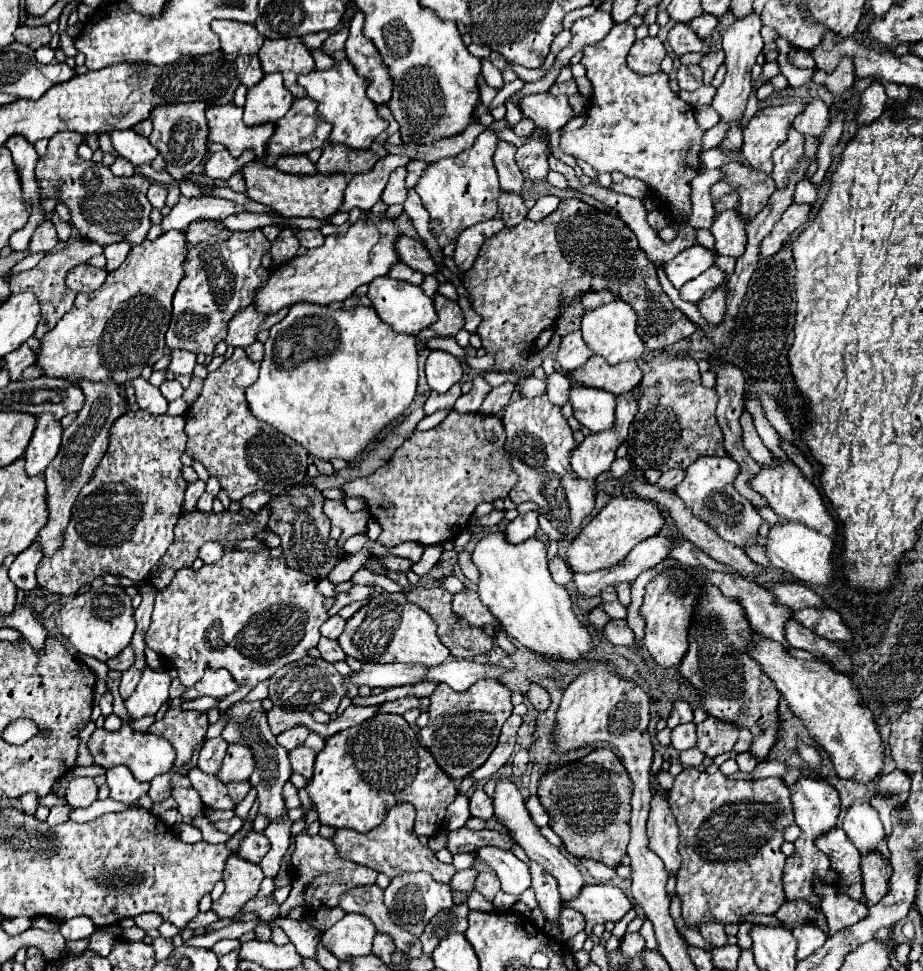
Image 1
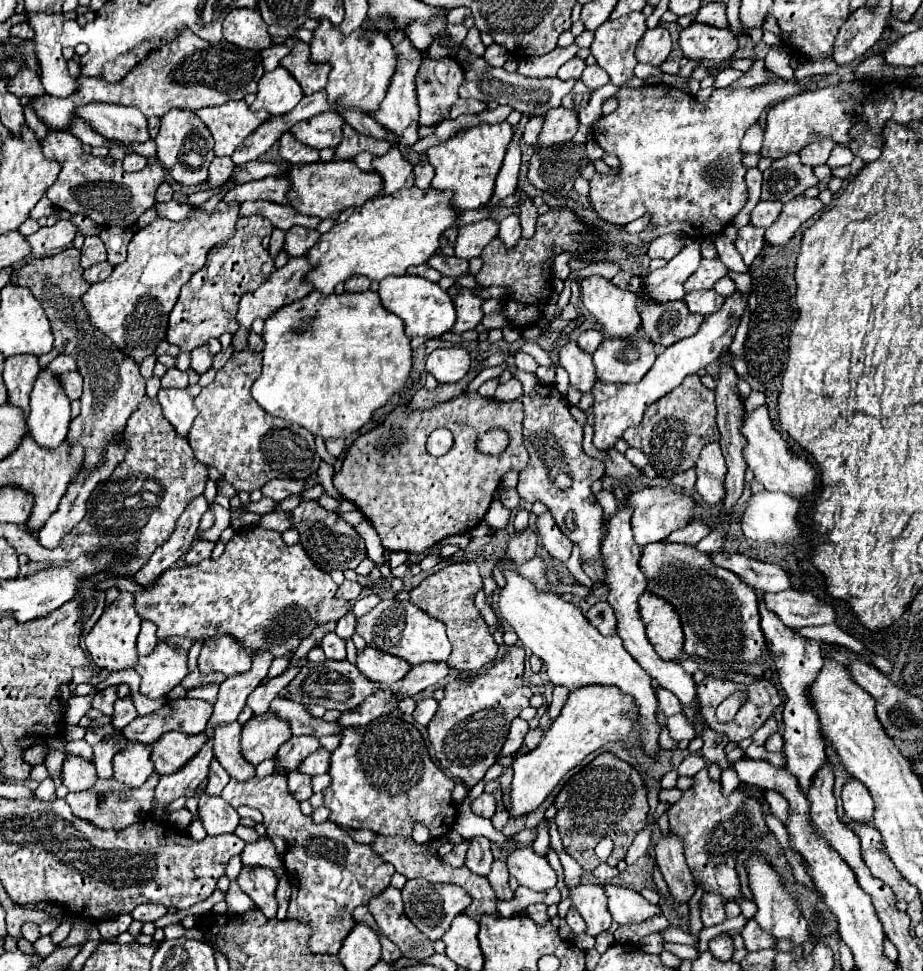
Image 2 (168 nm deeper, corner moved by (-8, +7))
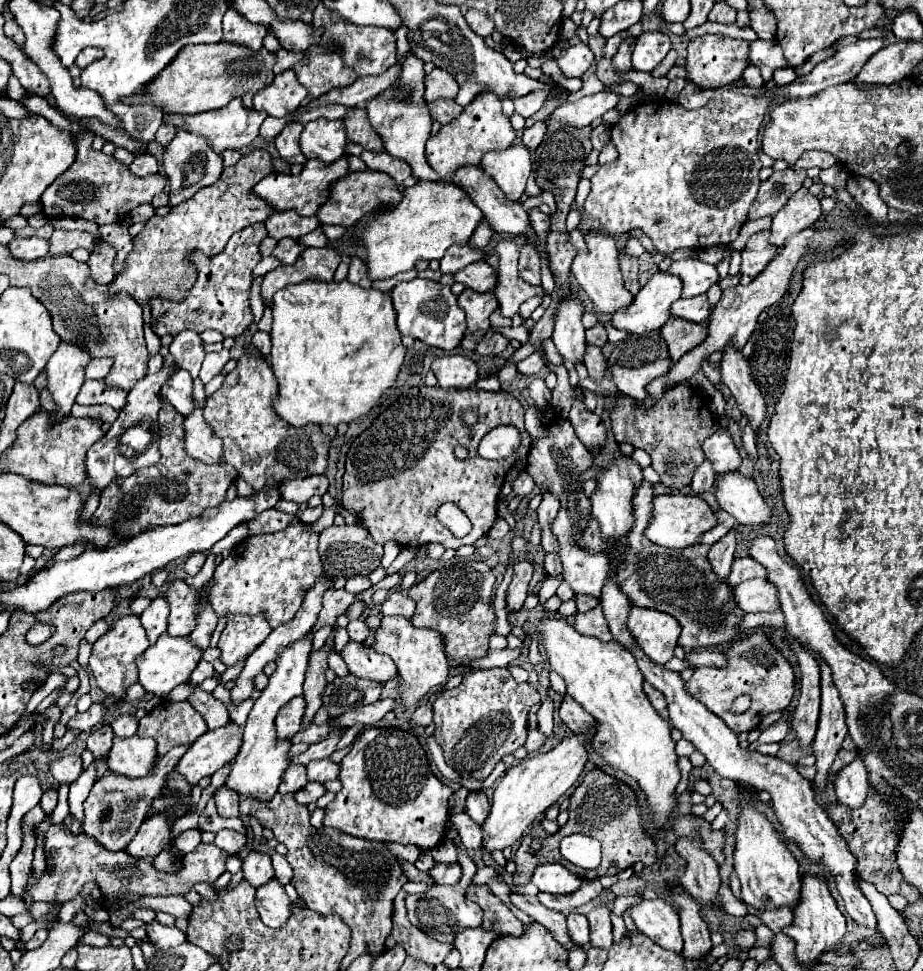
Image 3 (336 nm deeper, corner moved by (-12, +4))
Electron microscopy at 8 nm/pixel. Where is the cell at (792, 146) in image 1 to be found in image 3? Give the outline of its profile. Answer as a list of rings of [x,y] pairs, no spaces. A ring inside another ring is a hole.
[[[791,166],[783,172],[773,172],[769,180],[761,182],[759,194],[749,210],[749,220],[773,216],[775,212],[779,212],[787,204],[787,200],[803,186],[805,178],[805,170],[793,170]]]

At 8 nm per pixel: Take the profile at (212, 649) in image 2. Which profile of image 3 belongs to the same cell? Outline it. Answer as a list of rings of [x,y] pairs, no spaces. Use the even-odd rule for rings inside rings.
[[[233,616],[233,620],[227,620],[217,644],[221,650],[221,662],[231,668],[245,660],[257,646],[261,646],[269,632],[271,628],[263,616]]]

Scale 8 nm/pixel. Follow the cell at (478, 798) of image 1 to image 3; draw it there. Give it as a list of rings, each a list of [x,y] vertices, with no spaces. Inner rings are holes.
[[[469,792],[467,796],[467,808],[465,812],[477,822],[477,824],[483,824],[485,818],[489,816],[491,812],[491,804],[489,804],[489,798],[485,792]]]

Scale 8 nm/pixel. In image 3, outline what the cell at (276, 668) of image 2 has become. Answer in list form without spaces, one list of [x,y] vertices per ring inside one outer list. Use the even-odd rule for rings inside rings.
[[[329,588],[323,596],[323,608],[319,614],[319,622],[315,624],[313,632],[319,630],[321,626],[335,626],[337,618],[355,602],[355,594],[347,592],[347,590],[335,590]]]

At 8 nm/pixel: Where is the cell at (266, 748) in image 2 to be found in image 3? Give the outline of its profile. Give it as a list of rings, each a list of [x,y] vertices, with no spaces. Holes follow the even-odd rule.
[[[297,696],[293,700],[289,700],[289,704],[285,704],[285,708],[281,708],[281,712],[275,718],[275,730],[277,730],[277,740],[285,740],[285,738],[293,738],[299,728],[301,728],[301,720],[305,714],[305,700],[303,696]]]

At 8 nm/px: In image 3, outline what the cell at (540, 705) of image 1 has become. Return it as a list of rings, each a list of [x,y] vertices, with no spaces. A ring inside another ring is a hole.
[[[563,696],[559,716],[567,724],[567,728],[575,732],[587,730],[593,726],[593,716],[585,708],[581,708],[581,704],[577,704],[571,696]]]

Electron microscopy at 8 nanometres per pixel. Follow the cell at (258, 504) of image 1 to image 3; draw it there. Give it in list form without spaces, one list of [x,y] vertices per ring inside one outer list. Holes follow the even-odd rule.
[[[309,476],[299,480],[289,480],[279,486],[279,494],[283,500],[291,500],[297,504],[307,502],[311,496],[323,496],[329,488],[329,480],[325,476]]]

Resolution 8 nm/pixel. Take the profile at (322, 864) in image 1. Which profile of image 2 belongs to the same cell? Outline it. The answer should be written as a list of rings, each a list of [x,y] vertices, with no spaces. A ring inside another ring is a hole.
[[[267,775],[263,779],[253,777],[249,781],[231,779],[227,783],[227,787],[223,789],[221,797],[231,807],[247,805],[247,807],[259,809],[265,817],[267,835],[281,835],[287,841],[287,851],[283,855],[283,867],[285,867],[287,879],[291,881],[291,887],[293,887],[287,917],[303,921],[305,925],[315,929],[315,933],[309,939],[309,947],[313,953],[339,953],[341,941],[345,941],[349,929],[353,929],[353,925],[357,923],[353,919],[353,909],[359,905],[367,905],[373,897],[377,897],[377,893],[381,893],[383,889],[389,887],[391,875],[395,873],[393,865],[389,865],[387,861],[377,857],[369,845],[353,841],[353,837],[345,829],[333,825],[331,821],[315,825],[311,817],[303,815],[299,809],[299,801],[295,801],[287,789],[287,775]]]

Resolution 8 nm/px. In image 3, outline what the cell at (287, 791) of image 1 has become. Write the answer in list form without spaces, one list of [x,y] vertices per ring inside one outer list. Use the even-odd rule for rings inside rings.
[[[307,782],[301,790],[295,792],[295,800],[299,804],[311,804],[311,802],[317,802],[317,798],[321,798],[325,794],[325,788],[323,784],[317,784],[317,782]]]

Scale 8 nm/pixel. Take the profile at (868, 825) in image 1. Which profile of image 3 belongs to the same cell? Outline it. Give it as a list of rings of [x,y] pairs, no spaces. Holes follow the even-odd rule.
[[[853,760],[849,766],[845,766],[839,776],[835,778],[835,792],[843,806],[847,808],[861,808],[865,804],[867,792],[871,784],[867,778],[867,770],[861,760]]]

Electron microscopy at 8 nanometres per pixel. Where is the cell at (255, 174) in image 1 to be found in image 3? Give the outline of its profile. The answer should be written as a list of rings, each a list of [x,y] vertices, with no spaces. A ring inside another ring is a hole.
[[[363,170],[363,172],[349,172],[341,180],[337,180],[329,188],[327,202],[321,204],[317,210],[317,220],[321,224],[341,224],[345,228],[355,226],[359,220],[363,220],[367,214],[371,214],[379,206],[393,206],[401,200],[401,192],[397,184],[393,184],[393,178],[385,176],[383,172],[373,172],[373,170]]]

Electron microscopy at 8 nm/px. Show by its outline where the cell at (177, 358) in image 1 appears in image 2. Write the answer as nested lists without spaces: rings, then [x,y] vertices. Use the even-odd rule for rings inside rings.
[[[201,345],[191,351],[191,369],[195,369],[199,375],[209,371],[213,363],[213,355],[209,353],[209,345]]]

